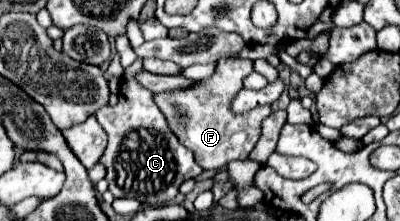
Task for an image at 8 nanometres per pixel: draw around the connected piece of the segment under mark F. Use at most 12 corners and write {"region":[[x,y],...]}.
{"region":[[251,60],[155,98],[205,170],[245,160],[271,114],[229,108]]}

